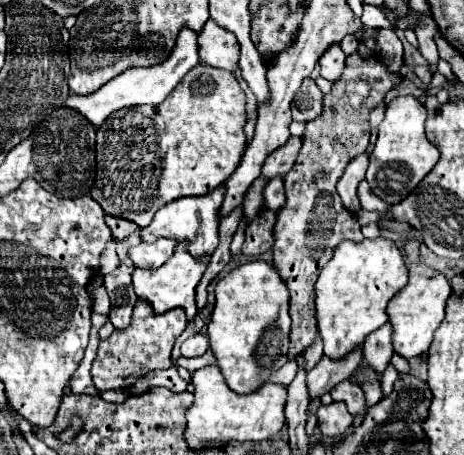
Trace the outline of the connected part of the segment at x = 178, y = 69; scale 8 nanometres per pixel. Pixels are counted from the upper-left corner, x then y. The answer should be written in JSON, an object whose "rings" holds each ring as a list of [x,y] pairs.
{"rings":[[[183,27],[177,43],[171,51],[171,55],[159,63],[159,65],[151,65],[151,67],[135,67],[135,69],[127,69],[125,73],[121,73],[119,77],[111,79],[107,85],[103,85],[99,91],[87,95],[87,97],[77,97],[77,95],[69,95],[67,99],[67,107],[77,109],[81,115],[85,115],[95,127],[99,127],[113,111],[121,109],[121,107],[129,107],[129,105],[143,105],[143,103],[161,103],[165,101],[165,97],[177,87],[177,83],[185,77],[185,73],[189,73],[197,63],[199,63],[199,41],[197,41],[197,33],[189,27]]]}

